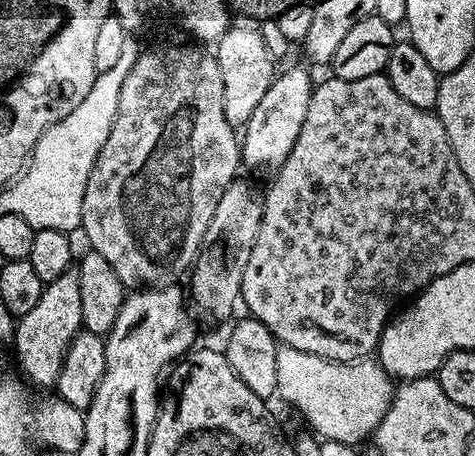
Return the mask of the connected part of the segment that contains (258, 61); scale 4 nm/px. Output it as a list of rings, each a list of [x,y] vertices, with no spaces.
[[[228,27],[227,33],[217,42],[214,54],[221,66],[225,118],[232,126],[246,126],[249,118],[253,118],[253,110],[257,110],[261,98],[265,98],[265,90],[269,90],[276,78],[277,61],[266,49],[265,38],[259,33],[258,27],[235,27]]]

